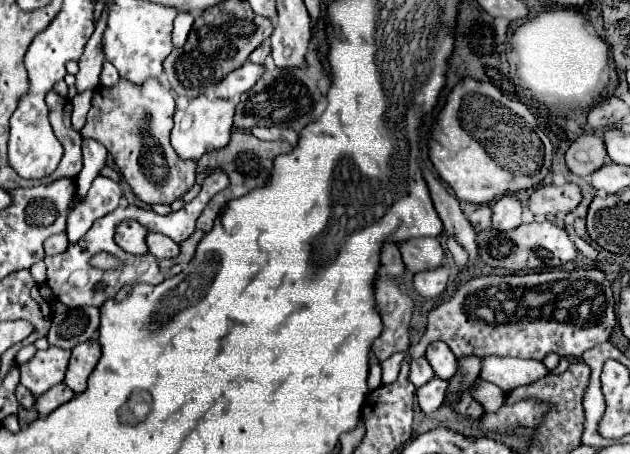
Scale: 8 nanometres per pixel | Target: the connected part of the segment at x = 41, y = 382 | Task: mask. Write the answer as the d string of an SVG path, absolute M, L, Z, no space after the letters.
M50 346L48 350L38 350L32 360L20 364L20 384L24 384L34 396L44 394L54 384L64 380L70 350Z

